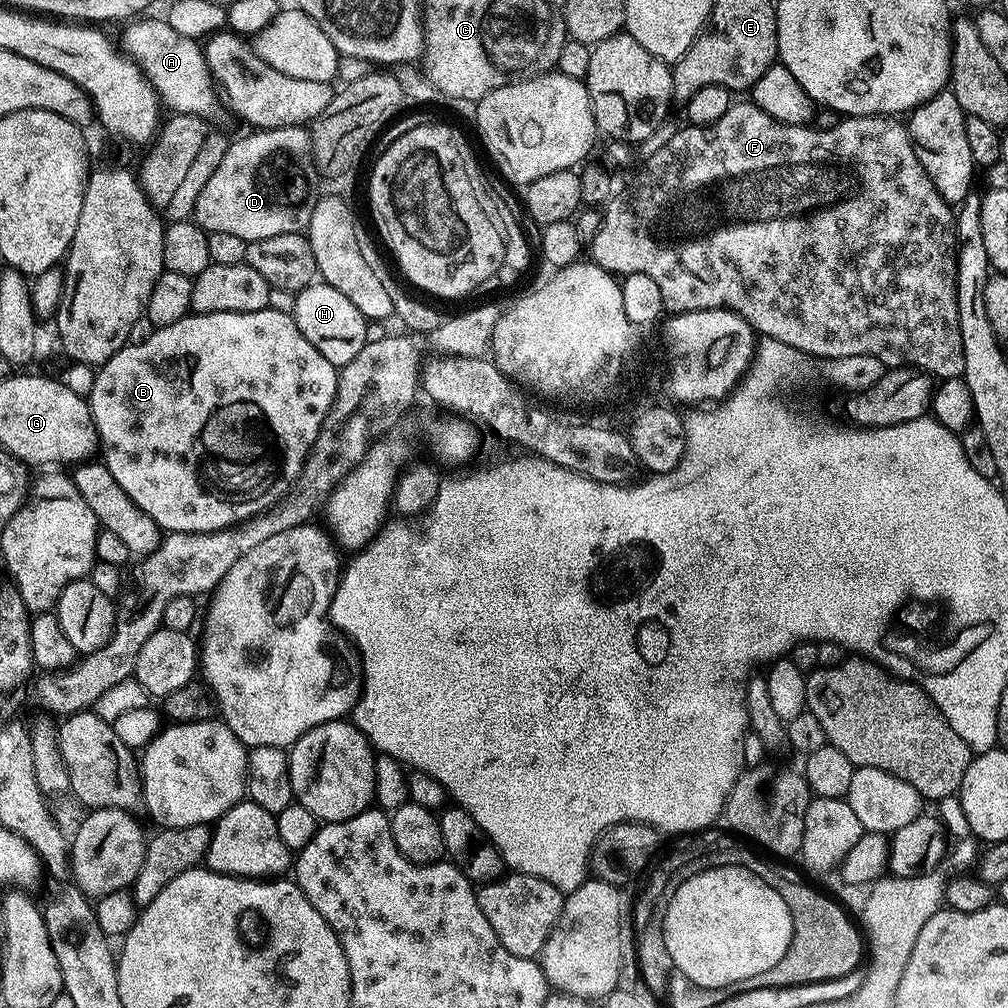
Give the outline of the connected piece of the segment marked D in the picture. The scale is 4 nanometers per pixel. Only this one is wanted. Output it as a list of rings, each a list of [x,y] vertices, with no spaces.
[[[286,124],[279,128],[265,128],[252,132],[245,140],[232,140],[218,170],[210,174],[210,182],[198,194],[195,223],[205,232],[235,234],[243,240],[261,240],[274,234],[300,232],[312,217],[313,201],[308,200],[308,168],[310,172],[311,137],[307,127]]]

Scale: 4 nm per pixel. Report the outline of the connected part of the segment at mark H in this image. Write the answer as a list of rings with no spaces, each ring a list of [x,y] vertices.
[[[313,282],[301,292],[295,293],[294,300],[296,305],[290,308],[290,315],[296,319],[298,330],[306,338],[306,342],[310,342],[310,346],[314,346],[314,350],[318,350],[318,354],[322,354],[326,362],[343,366],[350,362],[369,341],[369,321],[365,320],[358,306],[354,306],[354,302],[346,298],[346,294],[334,290],[334,286]]]

